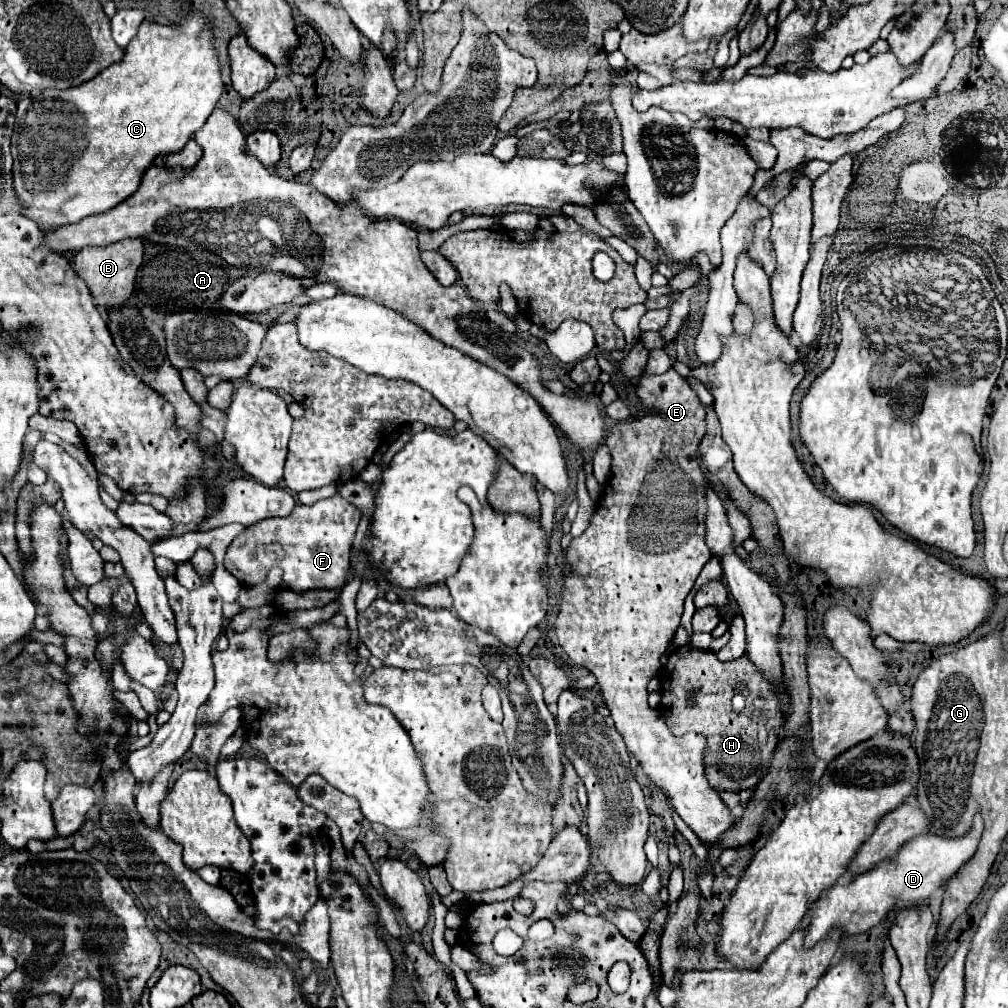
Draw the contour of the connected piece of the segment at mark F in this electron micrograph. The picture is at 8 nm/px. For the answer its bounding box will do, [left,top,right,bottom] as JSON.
[224,493,360,593]

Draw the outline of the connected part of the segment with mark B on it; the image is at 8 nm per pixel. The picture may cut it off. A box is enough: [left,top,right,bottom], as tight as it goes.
[74,237,144,311]

